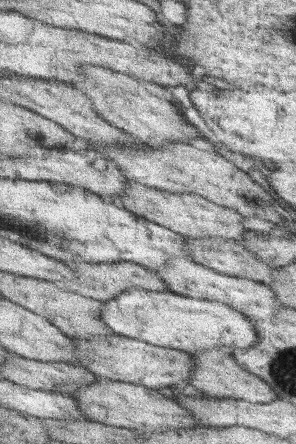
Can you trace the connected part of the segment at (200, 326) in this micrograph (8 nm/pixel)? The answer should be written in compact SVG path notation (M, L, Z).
M133 288L121 292L111 300L103 302L101 320L117 335L177 349L186 353L202 350L233 350L254 347L260 341L260 334L243 312L223 301L192 299L169 290L155 292Z

